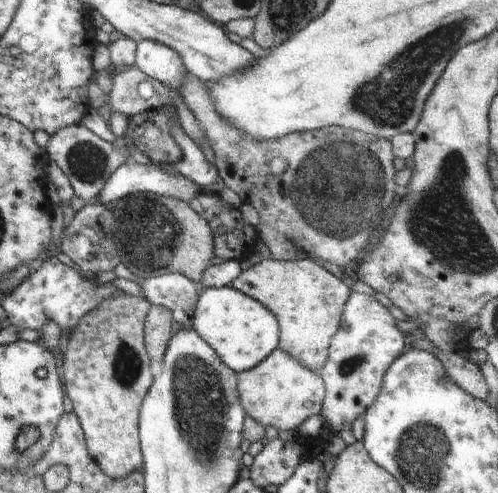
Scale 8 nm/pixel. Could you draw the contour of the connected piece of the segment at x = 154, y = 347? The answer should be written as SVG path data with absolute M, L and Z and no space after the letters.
M151 304L150 312L145 320L144 337L149 359L154 360L154 364L162 362L175 328L171 312L160 305Z

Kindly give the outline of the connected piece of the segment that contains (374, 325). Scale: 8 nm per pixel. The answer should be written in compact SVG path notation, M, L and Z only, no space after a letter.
M351 291L336 334L329 342L329 353L320 372L325 386L323 412L329 428L339 432L342 425L352 423L374 402L382 388L386 369L409 347L410 338L396 326L387 306L364 293Z

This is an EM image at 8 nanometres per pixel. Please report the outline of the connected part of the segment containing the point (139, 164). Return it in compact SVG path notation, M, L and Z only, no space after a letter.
M131 159L121 164L113 173L112 176L106 181L104 188L99 192L97 202L101 205L116 202L118 199L124 198L134 192L138 193L152 193L157 195L167 195L189 202L199 194L200 187L191 180L188 180L184 175L172 176L161 167L155 167L142 160Z

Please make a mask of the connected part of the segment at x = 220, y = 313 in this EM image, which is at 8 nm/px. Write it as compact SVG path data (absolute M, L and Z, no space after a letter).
M230 286L204 289L191 326L235 373L254 368L279 346L280 331L276 317L263 304Z

